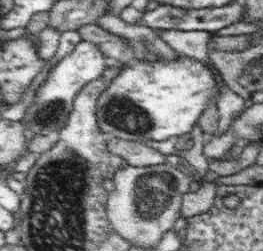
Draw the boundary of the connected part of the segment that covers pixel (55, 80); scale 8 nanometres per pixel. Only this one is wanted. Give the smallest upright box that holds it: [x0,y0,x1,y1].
[19,40,111,136]

